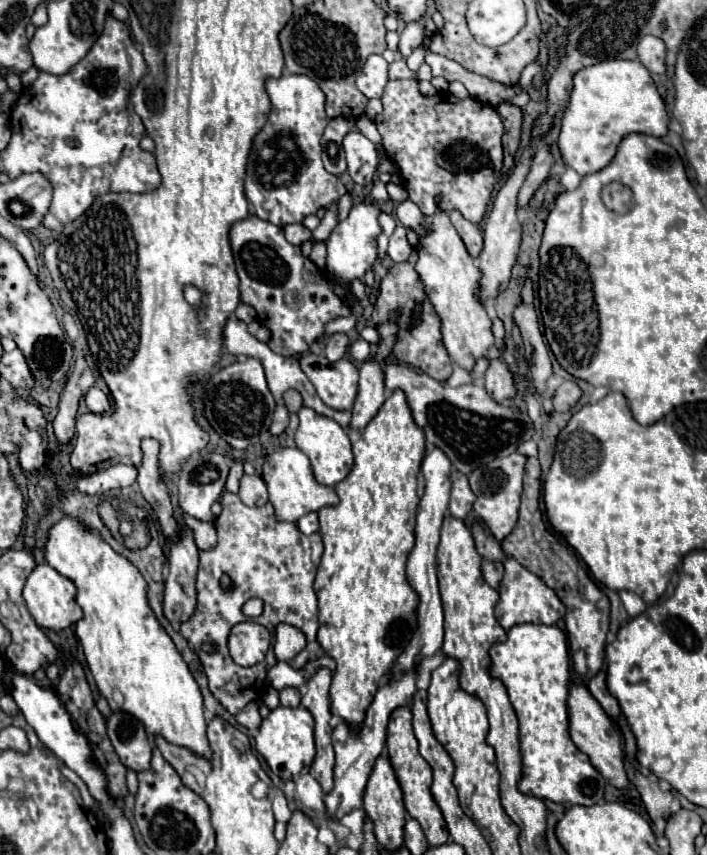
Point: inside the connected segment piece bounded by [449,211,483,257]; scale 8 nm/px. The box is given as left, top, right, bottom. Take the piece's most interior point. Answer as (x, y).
(470, 233)

